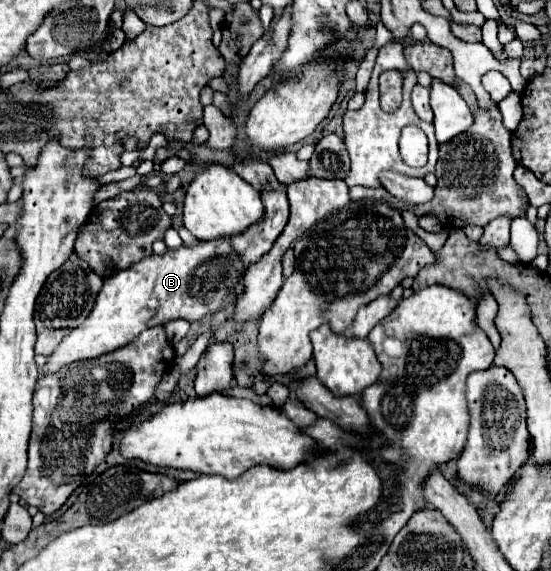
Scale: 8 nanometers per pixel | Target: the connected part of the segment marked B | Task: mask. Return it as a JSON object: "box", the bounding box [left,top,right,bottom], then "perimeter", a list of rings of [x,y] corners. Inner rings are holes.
{"box":[40,242,242,376],"perimeter":[[[198,242],[192,248],[182,246],[178,250],[168,250],[164,256],[154,254],[144,258],[130,266],[130,270],[122,270],[104,280],[90,316],[82,326],[70,330],[70,334],[62,338],[48,356],[48,362],[40,368],[40,376],[54,374],[72,362],[98,358],[126,346],[150,326],[166,324],[174,318],[190,322],[202,320],[214,306],[218,306],[218,302],[222,302],[222,298],[226,298],[230,286],[234,286],[234,294],[238,296],[242,278],[238,278],[238,258],[234,258],[230,242]],[[234,282],[238,282],[238,286],[234,286]]]}

